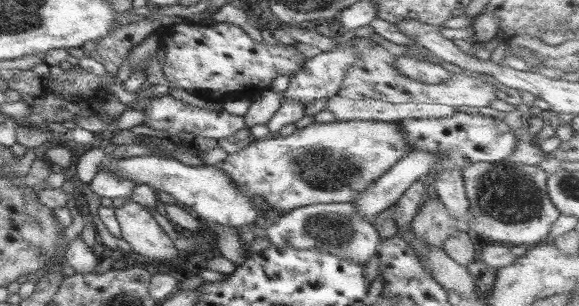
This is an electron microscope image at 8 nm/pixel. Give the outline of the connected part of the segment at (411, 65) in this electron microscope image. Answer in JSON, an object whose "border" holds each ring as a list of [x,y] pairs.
{"border":[[[397,56],[393,68],[406,76],[406,79],[421,84],[438,85],[452,77],[444,68],[432,62],[417,60],[409,56]]]}

